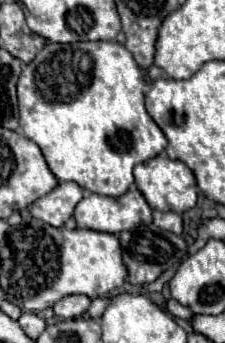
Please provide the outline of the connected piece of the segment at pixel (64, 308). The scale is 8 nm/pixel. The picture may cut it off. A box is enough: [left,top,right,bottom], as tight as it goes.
[54,296,90,318]

